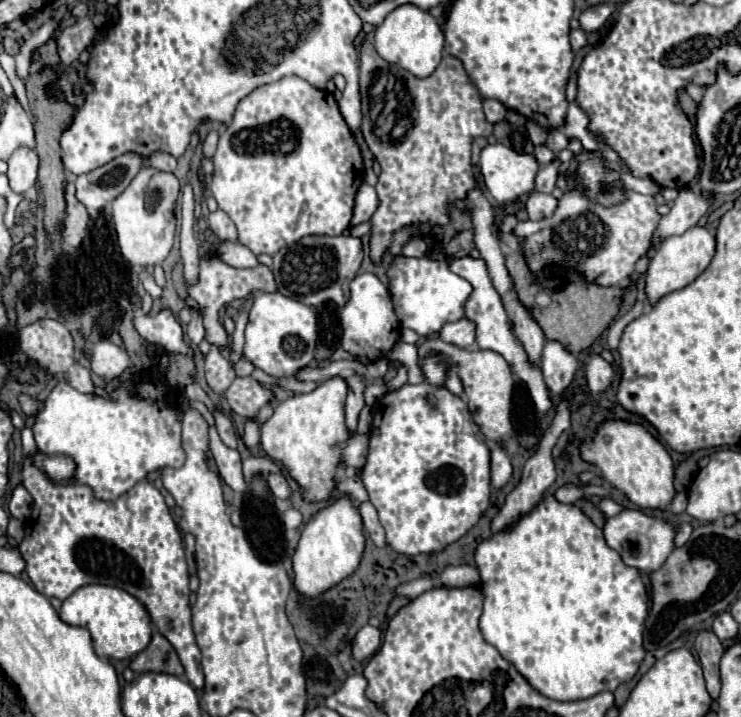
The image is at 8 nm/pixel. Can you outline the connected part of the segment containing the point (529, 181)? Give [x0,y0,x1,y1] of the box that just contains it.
[479,144,539,204]

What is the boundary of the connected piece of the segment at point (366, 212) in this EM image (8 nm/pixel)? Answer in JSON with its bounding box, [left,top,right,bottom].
[351,184,379,226]

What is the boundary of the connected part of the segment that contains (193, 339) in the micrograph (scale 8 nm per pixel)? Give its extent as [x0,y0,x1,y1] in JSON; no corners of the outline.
[186,311,205,346]

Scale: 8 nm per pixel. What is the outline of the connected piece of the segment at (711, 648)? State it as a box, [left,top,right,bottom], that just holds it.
[695,630,725,700]

